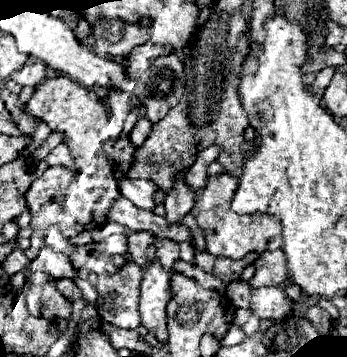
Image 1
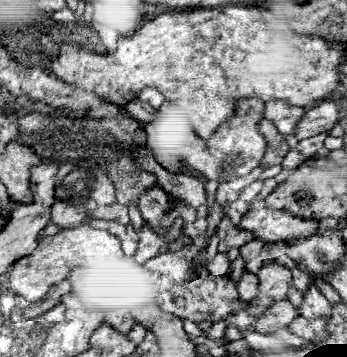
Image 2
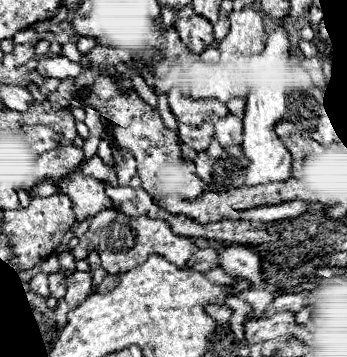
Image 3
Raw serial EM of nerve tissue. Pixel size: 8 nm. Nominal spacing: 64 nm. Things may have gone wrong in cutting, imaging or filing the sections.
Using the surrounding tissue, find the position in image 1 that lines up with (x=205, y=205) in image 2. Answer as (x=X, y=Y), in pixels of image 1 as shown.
(x=171, y=215)

